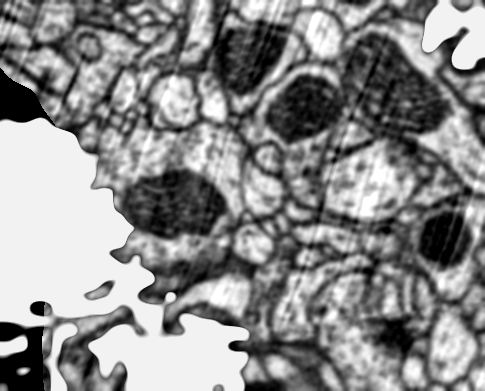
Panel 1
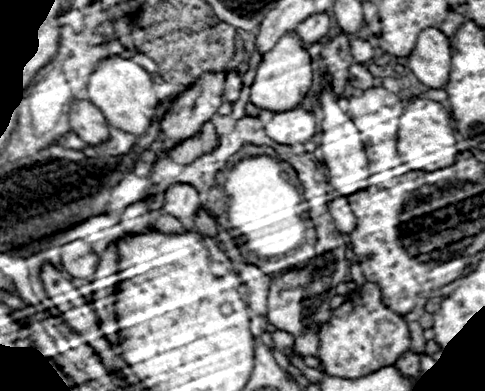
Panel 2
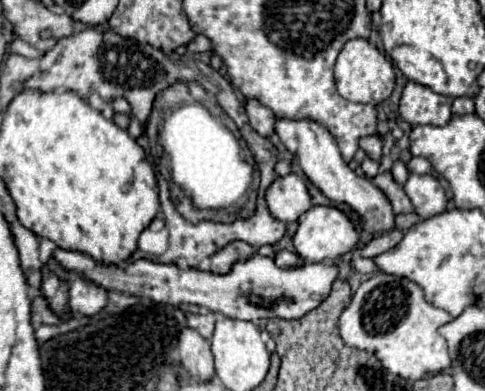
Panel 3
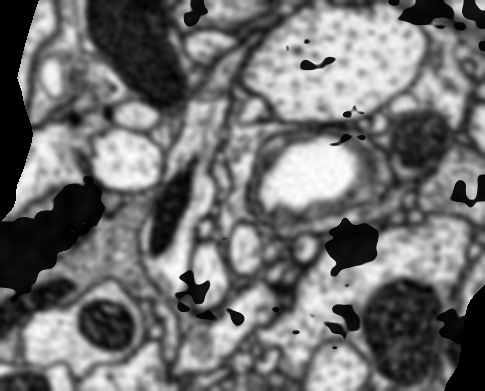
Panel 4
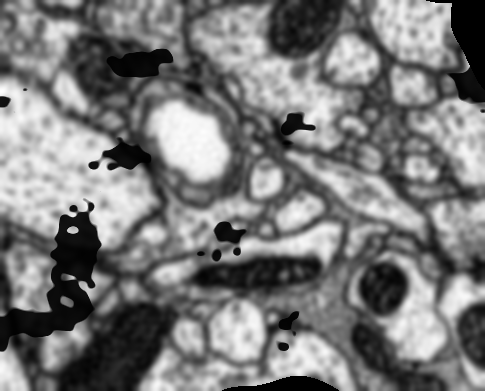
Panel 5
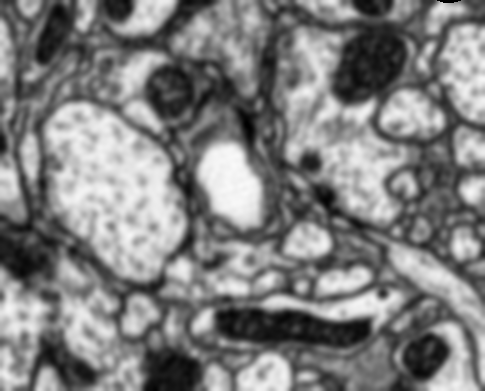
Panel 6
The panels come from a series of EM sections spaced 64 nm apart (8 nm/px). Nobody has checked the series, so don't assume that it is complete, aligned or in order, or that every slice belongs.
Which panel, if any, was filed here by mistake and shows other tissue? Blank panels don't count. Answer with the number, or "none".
1

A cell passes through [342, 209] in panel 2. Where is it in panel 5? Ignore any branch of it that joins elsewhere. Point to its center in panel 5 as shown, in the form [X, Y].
[248, 128]

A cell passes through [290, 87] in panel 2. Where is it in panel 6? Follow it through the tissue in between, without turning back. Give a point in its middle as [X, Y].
[342, 282]

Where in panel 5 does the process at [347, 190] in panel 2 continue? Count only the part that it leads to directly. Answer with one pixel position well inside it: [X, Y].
[367, 194]

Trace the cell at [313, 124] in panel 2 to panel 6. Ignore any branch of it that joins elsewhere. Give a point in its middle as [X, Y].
[308, 240]

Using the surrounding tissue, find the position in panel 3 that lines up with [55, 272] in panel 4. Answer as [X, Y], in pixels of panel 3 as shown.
[341, 378]

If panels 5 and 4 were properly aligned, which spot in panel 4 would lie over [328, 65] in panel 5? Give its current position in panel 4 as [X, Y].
[343, 346]

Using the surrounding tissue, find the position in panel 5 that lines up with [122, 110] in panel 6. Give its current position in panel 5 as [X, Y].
[47, 81]

